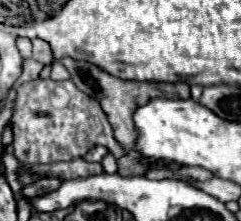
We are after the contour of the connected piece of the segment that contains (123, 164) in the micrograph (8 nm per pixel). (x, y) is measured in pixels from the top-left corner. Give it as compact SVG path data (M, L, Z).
M32 39L32 45L34 45L34 53L32 57L44 65L52 65L52 63L62 63L68 73L70 73L70 79L74 81L74 85L84 91L86 95L98 99L98 103L102 105L104 113L108 115L108 121L114 129L114 137L126 147L126 151L130 151L130 155L126 155L126 159L118 159L118 167L120 167L120 175L144 175L146 167L140 165L140 155L134 151L134 123L132 123L132 113L134 113L134 107L140 107L142 103L150 101L152 97L168 97L168 99L188 99L190 97L190 87L188 83L156 83L156 81L124 81L124 79L118 79L110 73L106 73L104 69L96 67L94 63L88 63L88 61L76 61L72 57L62 57L62 59L56 59L52 55L52 47L50 43L46 43L44 39Z

